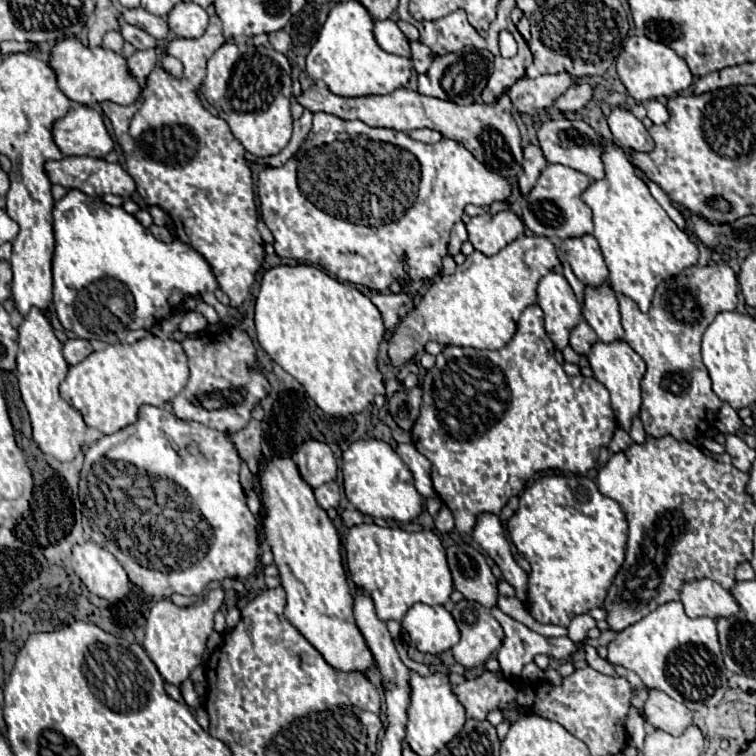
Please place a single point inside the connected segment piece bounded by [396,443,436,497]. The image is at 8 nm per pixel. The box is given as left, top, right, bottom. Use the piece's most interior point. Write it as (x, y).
(420, 466)

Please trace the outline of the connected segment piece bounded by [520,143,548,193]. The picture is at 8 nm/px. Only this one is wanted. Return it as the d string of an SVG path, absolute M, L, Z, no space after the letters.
M528 143L524 145L524 175L520 179L520 191L528 193L536 179L540 177L540 171L548 165L548 161L544 159L544 153L540 151L538 143Z

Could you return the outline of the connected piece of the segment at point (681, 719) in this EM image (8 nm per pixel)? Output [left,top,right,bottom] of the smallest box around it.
[644,689,692,735]

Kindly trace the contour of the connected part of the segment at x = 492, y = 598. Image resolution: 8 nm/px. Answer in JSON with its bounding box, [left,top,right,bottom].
[446,545,496,609]

